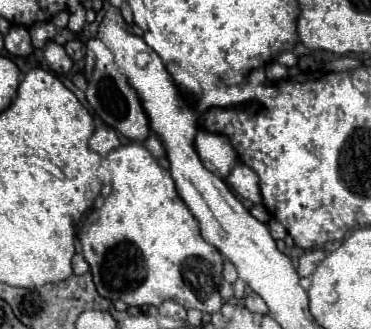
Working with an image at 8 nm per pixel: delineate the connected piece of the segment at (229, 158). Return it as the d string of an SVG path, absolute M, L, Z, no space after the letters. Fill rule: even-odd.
M199 130L194 138L194 150L198 152L204 168L208 168L212 174L220 178L224 178L228 170L236 164L236 152L228 144L226 136Z

